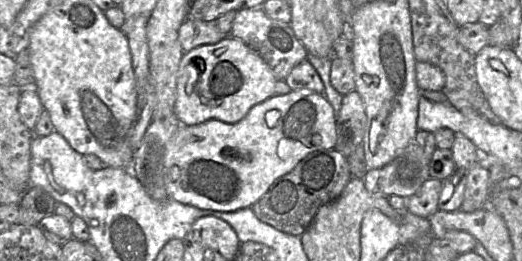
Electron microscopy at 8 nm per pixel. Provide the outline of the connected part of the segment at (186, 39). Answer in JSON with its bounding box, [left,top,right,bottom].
[179,18,226,53]

